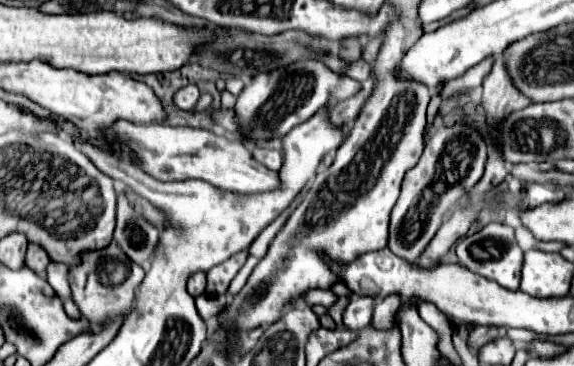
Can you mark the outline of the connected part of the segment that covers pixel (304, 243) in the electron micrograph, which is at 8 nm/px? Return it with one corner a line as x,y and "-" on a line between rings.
385,79
385,83
377,87
377,95
373,95
373,99
365,103
361,115
357,117
357,123
353,123
349,131
349,137
337,149
333,165
325,173
317,173
317,177
309,183
301,205
293,211
287,225
273,239
267,255
253,269
247,285
233,297
233,319
241,323
241,331
277,321
285,309
285,303
299,301
307,289
327,289
337,281
337,277
329,271
329,267
325,267
325,263
317,255
319,249
325,251
331,259
353,261
361,253
379,251
387,245
391,219
389,215
399,197
401,181
407,169
417,165
425,147
423,129
429,99
429,89
417,87
417,83
397,83
397,79

